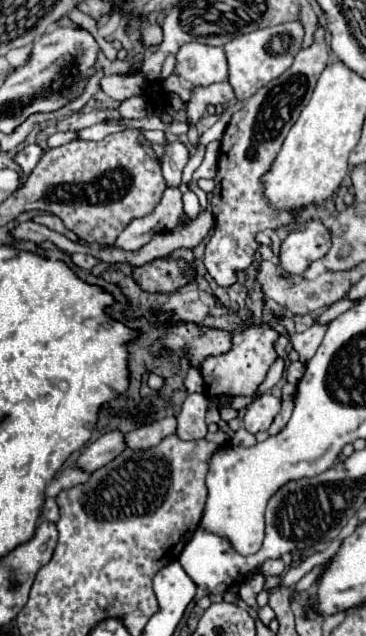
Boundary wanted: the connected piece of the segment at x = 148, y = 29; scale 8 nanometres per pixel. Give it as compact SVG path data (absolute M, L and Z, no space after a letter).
M146 23L142 27L142 41L144 45L158 45L162 41L162 29L156 23Z

